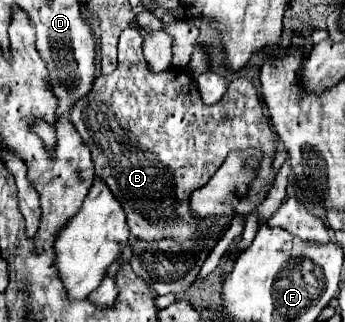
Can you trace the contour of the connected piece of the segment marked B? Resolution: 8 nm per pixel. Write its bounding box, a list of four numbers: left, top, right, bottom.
[70,28,278,244]

